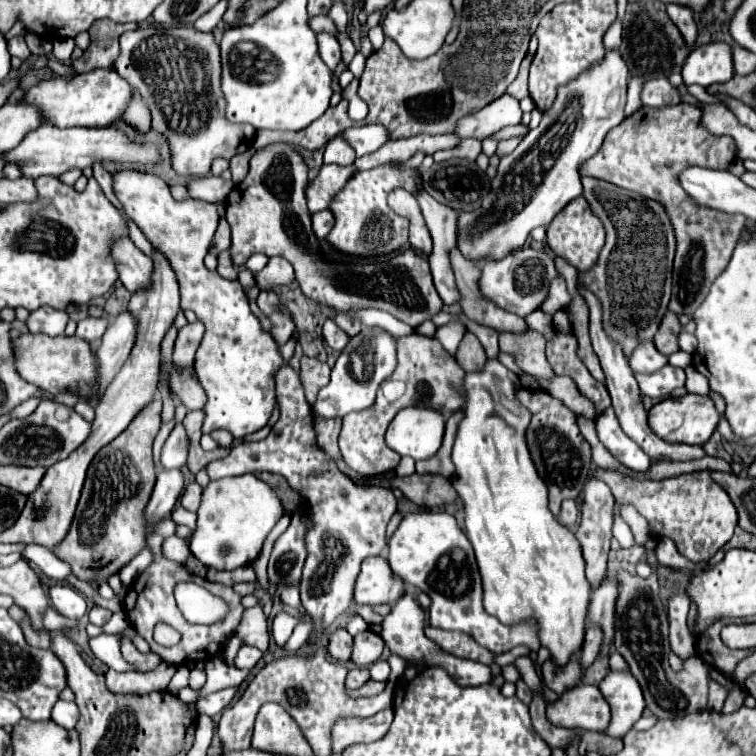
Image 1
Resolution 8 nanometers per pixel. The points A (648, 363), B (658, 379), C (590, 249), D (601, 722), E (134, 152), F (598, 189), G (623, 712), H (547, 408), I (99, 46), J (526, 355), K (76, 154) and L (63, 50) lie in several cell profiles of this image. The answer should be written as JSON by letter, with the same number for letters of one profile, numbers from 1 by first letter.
{"A":1,"B":2,"C":3,"D":4,"E":5,"F":6,"G":7,"H":8,"I":9,"J":10,"K":5,"L":11}

